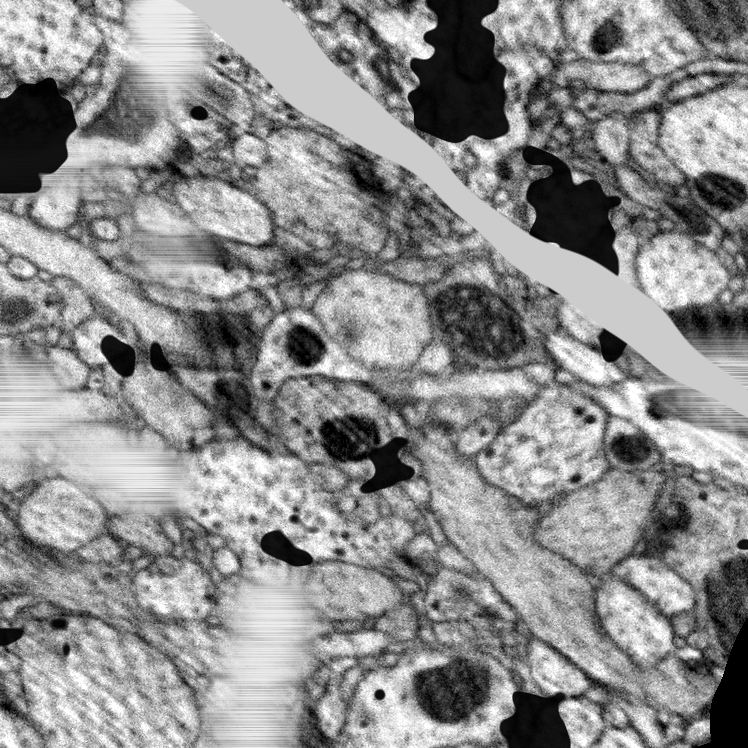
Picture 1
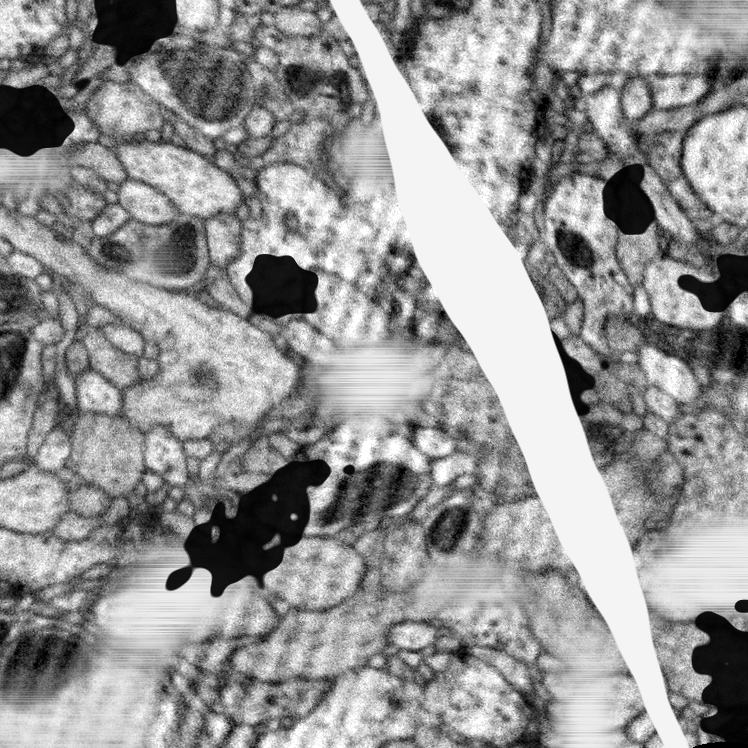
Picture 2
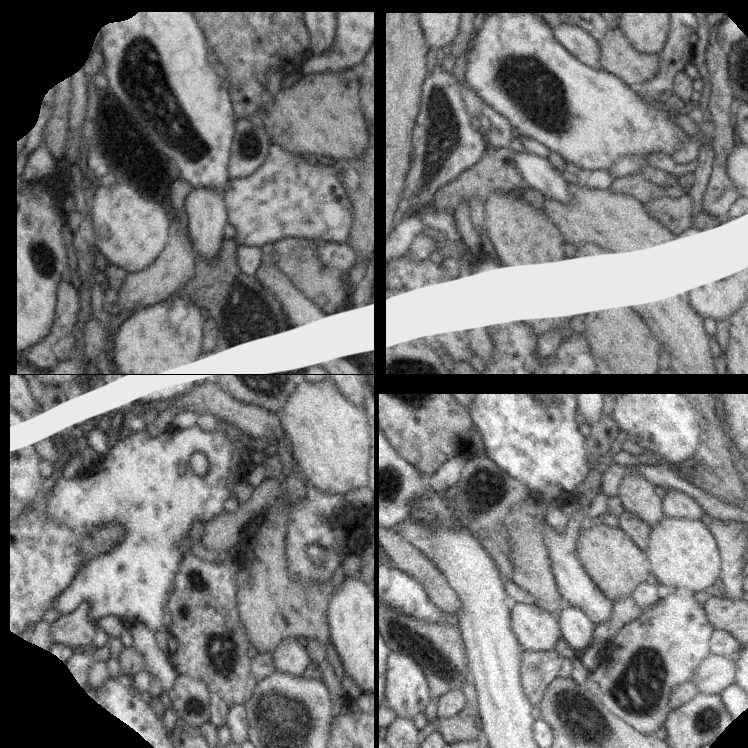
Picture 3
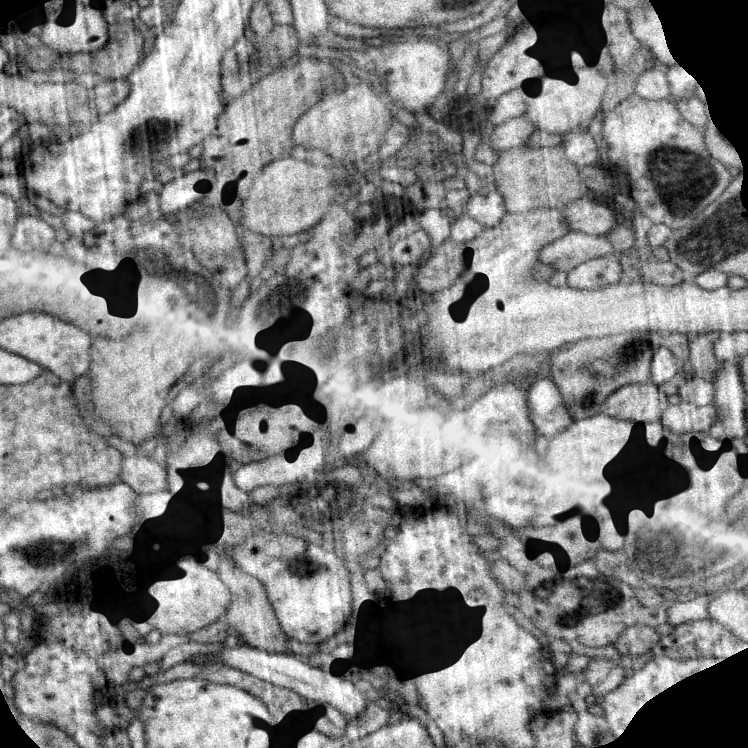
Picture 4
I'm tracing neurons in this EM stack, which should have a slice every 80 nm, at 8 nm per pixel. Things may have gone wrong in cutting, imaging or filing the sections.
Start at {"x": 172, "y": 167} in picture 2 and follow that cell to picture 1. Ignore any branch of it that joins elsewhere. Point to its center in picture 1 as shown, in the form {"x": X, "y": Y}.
{"x": 221, "y": 208}

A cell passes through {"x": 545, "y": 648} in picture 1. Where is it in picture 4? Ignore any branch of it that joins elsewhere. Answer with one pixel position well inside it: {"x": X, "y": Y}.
{"x": 32, "y": 232}

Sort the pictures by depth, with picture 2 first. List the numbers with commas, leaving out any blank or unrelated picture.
2, 4, 3, 1

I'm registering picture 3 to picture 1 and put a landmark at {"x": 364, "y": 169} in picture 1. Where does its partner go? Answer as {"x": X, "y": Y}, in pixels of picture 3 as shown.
{"x": 232, "y": 549}

